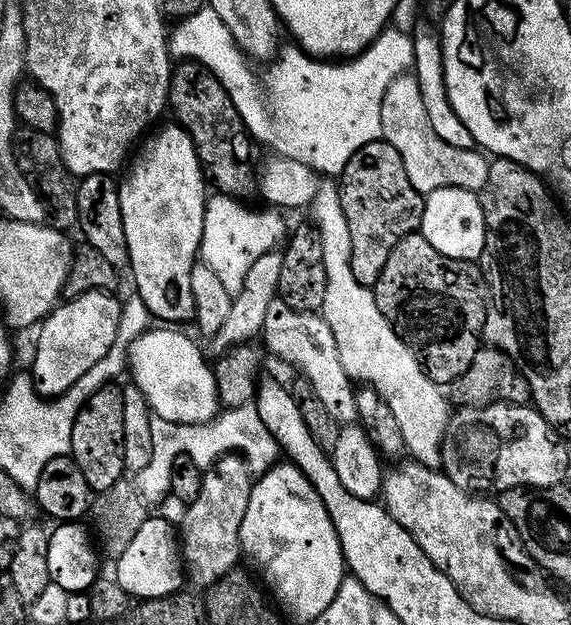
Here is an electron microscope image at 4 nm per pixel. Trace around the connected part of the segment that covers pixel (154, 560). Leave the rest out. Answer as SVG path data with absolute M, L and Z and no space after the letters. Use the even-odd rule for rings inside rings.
M148 516L145 524L137 528L137 536L133 536L129 548L125 548L125 552L114 559L113 566L113 576L132 599L171 597L185 582L185 567L181 561L176 527L160 516Z

